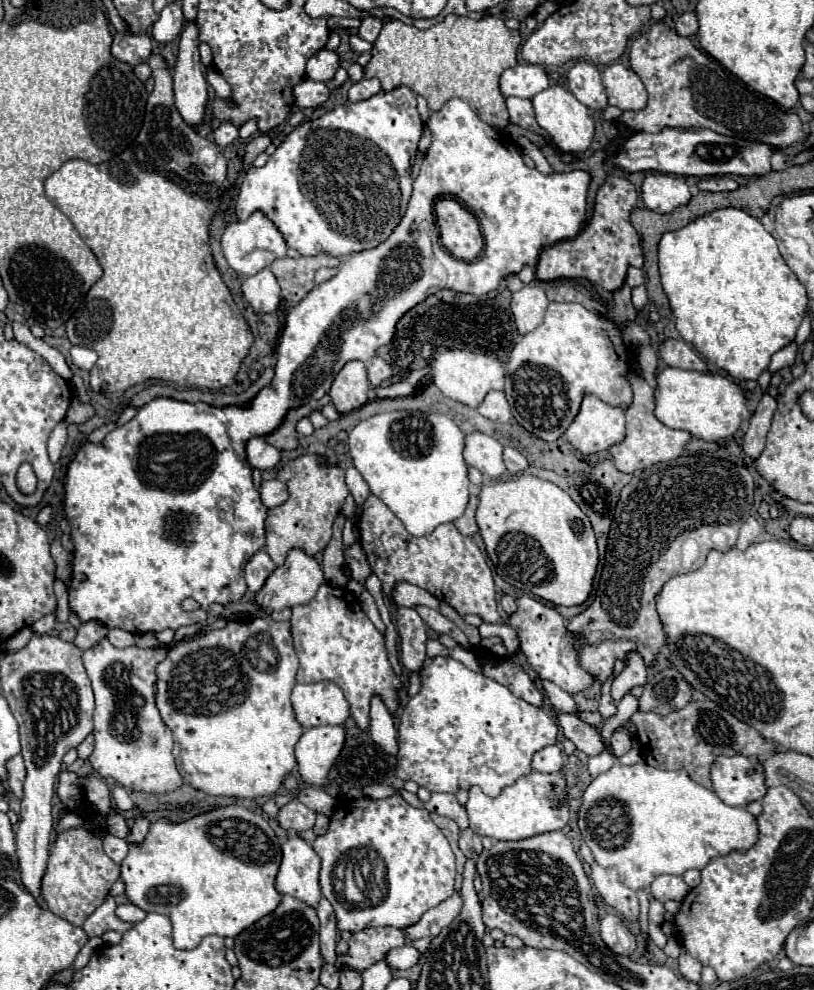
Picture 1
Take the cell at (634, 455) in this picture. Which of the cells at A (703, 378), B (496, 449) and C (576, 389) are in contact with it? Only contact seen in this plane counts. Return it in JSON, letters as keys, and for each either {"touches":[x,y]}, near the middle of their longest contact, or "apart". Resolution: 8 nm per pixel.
{"A":{"touches":[664,423]},"B":"apart","C":{"touches":[630,388]}}

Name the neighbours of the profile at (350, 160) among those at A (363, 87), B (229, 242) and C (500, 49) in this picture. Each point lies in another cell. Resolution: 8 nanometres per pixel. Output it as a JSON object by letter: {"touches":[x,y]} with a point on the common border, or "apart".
{"A":{"touches":[366,98]},"B":{"touches":[270,221]},"C":{"touches":[401,85]}}

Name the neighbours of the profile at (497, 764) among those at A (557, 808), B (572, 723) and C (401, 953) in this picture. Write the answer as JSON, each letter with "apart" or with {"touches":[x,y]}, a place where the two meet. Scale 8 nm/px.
{"A":{"touches":[501,789]},"B":{"touches":[557,724]},"C":"apart"}

